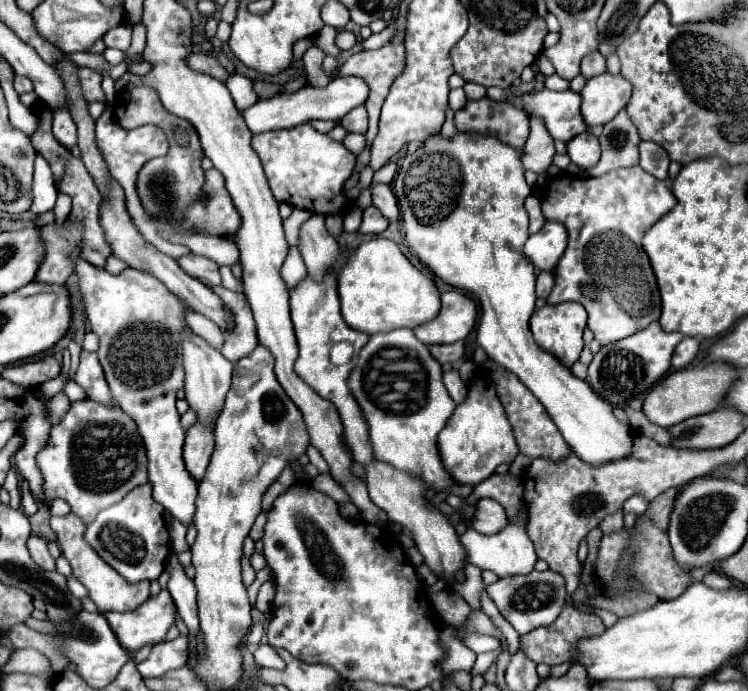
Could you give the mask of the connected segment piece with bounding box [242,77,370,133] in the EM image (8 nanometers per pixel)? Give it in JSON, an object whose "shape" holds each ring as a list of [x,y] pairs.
{"shape":[[[334,77],[328,87],[318,89],[318,87],[302,87],[294,93],[282,93],[274,95],[270,99],[258,99],[252,107],[242,111],[242,117],[252,133],[264,133],[264,131],[274,131],[274,129],[288,129],[294,125],[302,125],[314,119],[342,119],[348,111],[354,107],[362,105],[368,97],[368,85],[360,77]]]}

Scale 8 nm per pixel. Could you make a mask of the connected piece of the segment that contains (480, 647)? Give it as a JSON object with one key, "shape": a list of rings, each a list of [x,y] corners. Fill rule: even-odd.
{"shape":[[[468,633],[468,637],[462,639],[464,645],[468,649],[472,649],[474,653],[484,653],[484,651],[494,651],[500,647],[498,639],[492,639],[490,635],[482,635],[482,633]]]}

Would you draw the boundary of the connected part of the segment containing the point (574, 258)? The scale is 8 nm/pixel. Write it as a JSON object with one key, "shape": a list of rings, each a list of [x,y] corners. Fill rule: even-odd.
{"shape":[[[628,167],[628,169],[616,169],[616,171],[610,171],[606,175],[600,175],[600,177],[588,177],[588,179],[580,179],[580,177],[574,177],[570,173],[558,173],[556,177],[550,177],[548,183],[546,183],[546,193],[542,197],[542,213],[548,221],[558,221],[566,227],[568,231],[568,247],[560,259],[560,275],[558,275],[558,265],[554,269],[554,289],[550,293],[550,297],[546,299],[548,305],[558,305],[558,303],[566,303],[566,301],[576,301],[580,303],[586,311],[588,311],[588,327],[590,331],[594,333],[594,339],[600,341],[600,345],[608,345],[608,343],[614,343],[614,341],[620,341],[624,337],[630,337],[634,335],[636,331],[642,331],[644,327],[648,327],[652,321],[658,321],[660,317],[660,293],[658,293],[658,285],[656,285],[656,277],[652,273],[652,267],[650,267],[650,261],[648,261],[648,255],[642,251],[642,247],[638,245],[638,241],[642,241],[644,233],[662,217],[666,215],[672,207],[676,205],[676,197],[672,193],[672,181],[670,179],[664,179],[664,181],[658,181],[654,179],[652,175],[646,175],[646,171],[642,171],[642,167]]]}

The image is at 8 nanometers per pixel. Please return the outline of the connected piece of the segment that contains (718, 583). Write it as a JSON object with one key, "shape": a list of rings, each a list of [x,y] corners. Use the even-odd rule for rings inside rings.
{"shape":[[[712,571],[710,575],[706,575],[706,583],[712,585],[712,589],[728,589],[732,585],[732,581],[726,575],[716,573],[716,571]],[[710,577],[712,577],[712,581],[710,581]]]}

